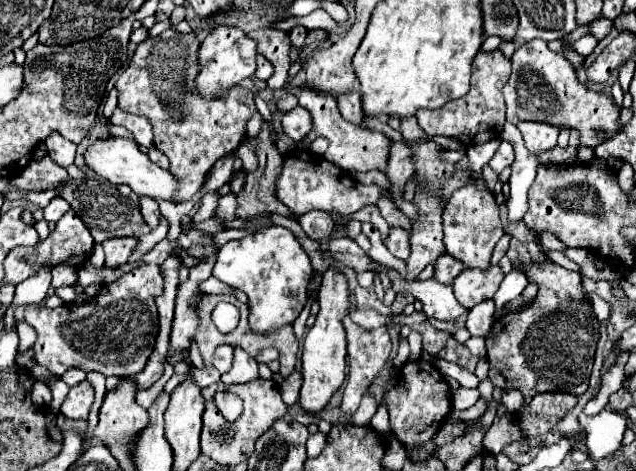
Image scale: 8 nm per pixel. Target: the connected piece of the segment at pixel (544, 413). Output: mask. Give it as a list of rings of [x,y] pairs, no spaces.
[[[539,393],[529,407],[521,407],[515,419],[525,429],[527,439],[549,433],[565,414],[578,402],[578,396],[570,393]]]

